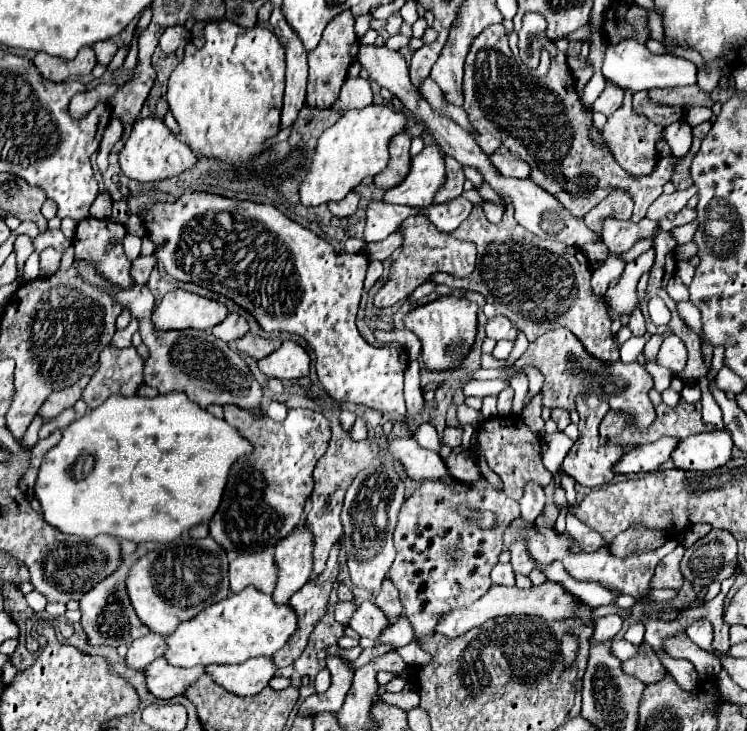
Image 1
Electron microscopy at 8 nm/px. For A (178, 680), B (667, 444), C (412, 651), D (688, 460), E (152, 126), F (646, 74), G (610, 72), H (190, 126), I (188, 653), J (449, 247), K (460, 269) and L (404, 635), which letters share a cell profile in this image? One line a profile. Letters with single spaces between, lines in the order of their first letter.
A
B
C
D
E
F G
H
I
J K
L

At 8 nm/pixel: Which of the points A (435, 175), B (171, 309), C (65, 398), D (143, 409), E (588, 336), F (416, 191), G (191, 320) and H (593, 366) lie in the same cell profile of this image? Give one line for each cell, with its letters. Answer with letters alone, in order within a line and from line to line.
A F
B G
C
D
E
H

